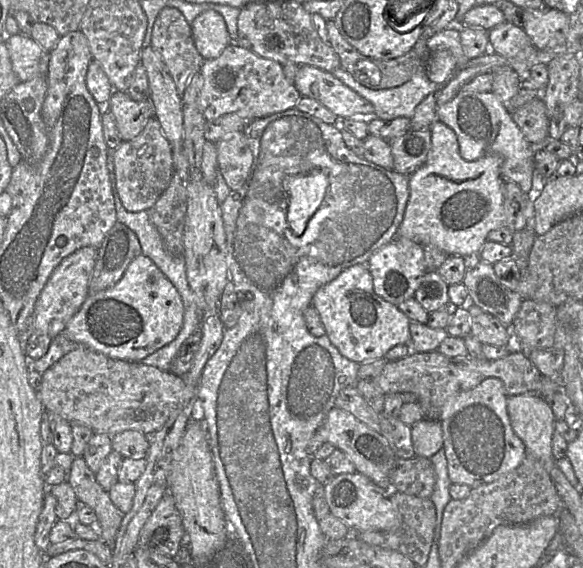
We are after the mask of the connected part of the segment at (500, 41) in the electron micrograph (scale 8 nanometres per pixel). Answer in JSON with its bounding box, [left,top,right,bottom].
[488,22,532,58]

